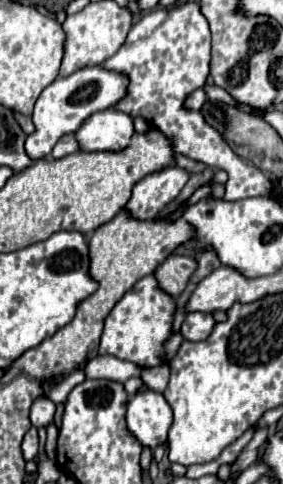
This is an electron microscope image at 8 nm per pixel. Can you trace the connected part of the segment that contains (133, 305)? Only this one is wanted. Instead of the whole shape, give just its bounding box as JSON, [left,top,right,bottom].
[99,275,183,367]

